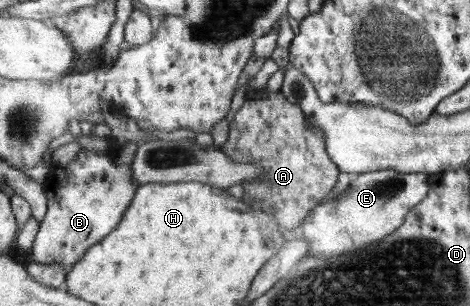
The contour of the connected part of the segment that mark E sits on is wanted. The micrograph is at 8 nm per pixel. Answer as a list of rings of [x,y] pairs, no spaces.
[[[392,169],[352,176],[343,192],[318,204],[303,224],[293,229],[297,238],[309,243],[306,258],[344,256],[380,242],[394,232],[408,211],[427,195],[429,181],[429,175],[424,172],[400,173]]]

